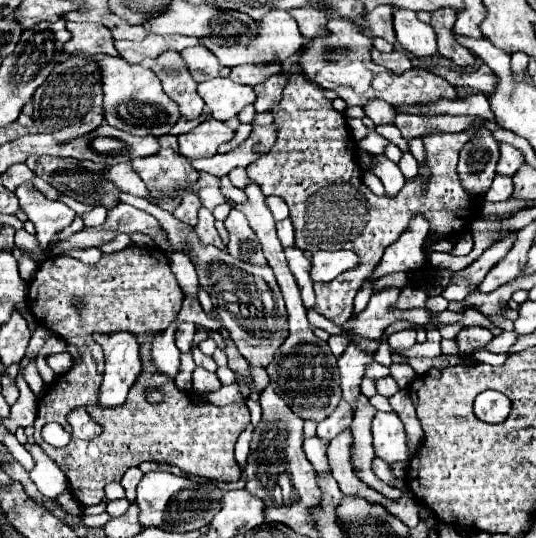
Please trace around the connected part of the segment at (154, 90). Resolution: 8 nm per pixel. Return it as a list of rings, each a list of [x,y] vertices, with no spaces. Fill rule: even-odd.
[[[101,56],[99,64],[103,74],[103,112],[107,124],[137,136],[169,134],[173,124],[181,118],[179,104],[163,92],[161,80],[157,80],[155,72],[143,68],[141,64],[129,64],[121,56]]]

